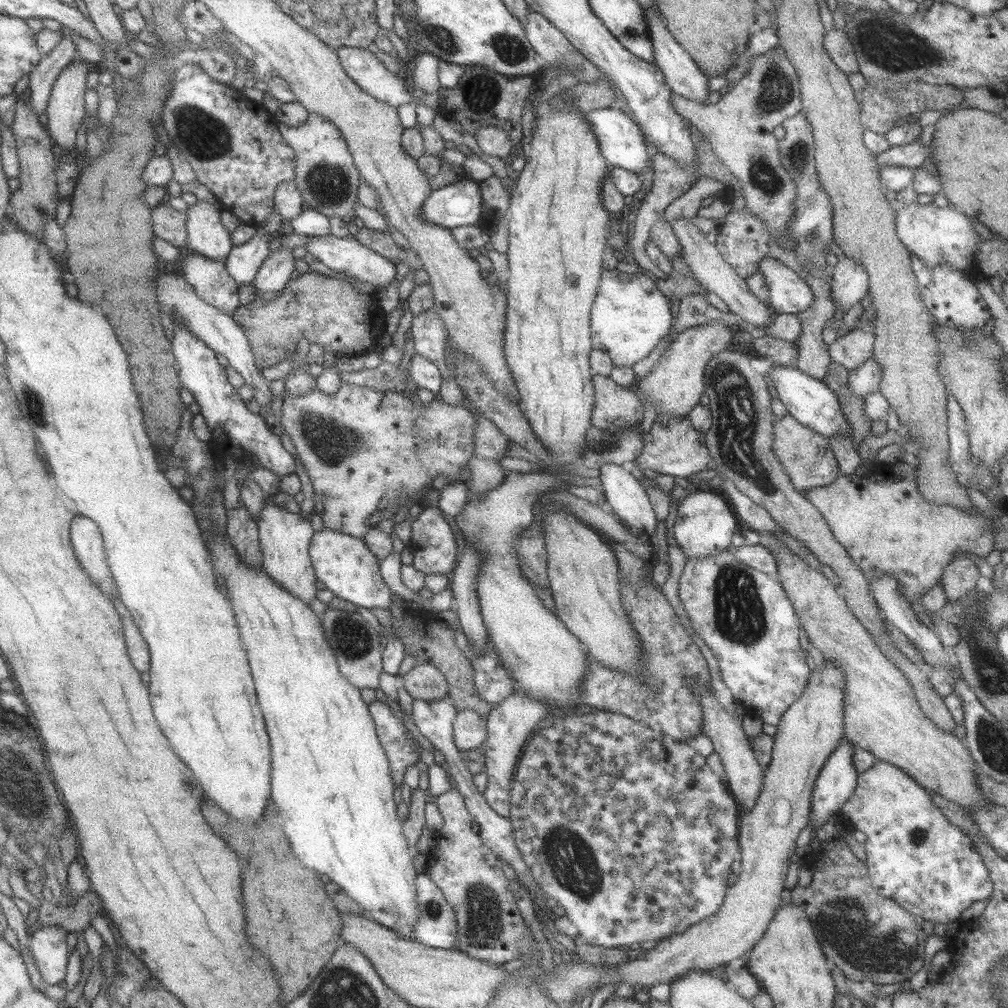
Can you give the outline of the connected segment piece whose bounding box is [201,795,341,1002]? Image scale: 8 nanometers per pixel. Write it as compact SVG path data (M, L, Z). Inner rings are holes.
M203 795L201 802L201 814L209 822L213 832L221 836L237 852L237 858L241 862L241 878L243 878L243 900L245 900L245 918L247 918L245 930L253 946L259 948L263 954L267 954L273 968L277 970L283 1002L291 1002L309 986L309 982L319 974L319 970L325 966L341 942L337 906L323 892L317 874L297 862L298 859L291 850L288 838L282 831L273 802L267 800L256 824L247 825L234 819L217 808L213 800L206 795ZM275 946L281 946L279 950L285 952L285 956L293 952L295 958L275 960Z

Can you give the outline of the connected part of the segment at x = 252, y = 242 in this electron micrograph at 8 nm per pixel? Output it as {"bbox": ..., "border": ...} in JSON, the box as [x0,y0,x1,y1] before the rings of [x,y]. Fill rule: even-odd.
{"bbox":[224,212,280,284],"border":[[[274,212],[263,222],[259,223],[262,229],[242,245],[232,245],[225,258],[224,267],[226,273],[233,277],[238,284],[249,284],[256,275],[259,265],[269,256],[269,233],[277,230],[280,225],[280,216]]]}

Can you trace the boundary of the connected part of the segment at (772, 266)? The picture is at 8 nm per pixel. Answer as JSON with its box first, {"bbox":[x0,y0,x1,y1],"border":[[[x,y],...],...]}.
{"bbox":[756,257,812,315],"border":[[[765,257],[757,263],[756,270],[763,277],[768,290],[767,303],[776,315],[796,315],[809,308],[812,301],[810,286],[789,267]]]}

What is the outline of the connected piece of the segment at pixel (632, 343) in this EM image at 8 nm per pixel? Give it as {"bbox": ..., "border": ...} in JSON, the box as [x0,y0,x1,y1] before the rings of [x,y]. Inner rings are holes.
{"bbox":[590,269,671,367],"border":[[[617,269],[604,270],[590,310],[590,341],[592,348],[609,356],[615,367],[630,367],[645,358],[662,336],[671,329],[671,312],[668,300],[661,294],[658,281],[647,272],[623,273]]]}

